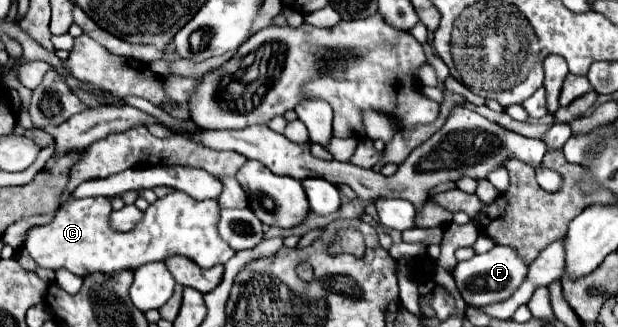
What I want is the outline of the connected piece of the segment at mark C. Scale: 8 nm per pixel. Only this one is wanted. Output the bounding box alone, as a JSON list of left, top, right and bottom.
[25,190,235,278]

